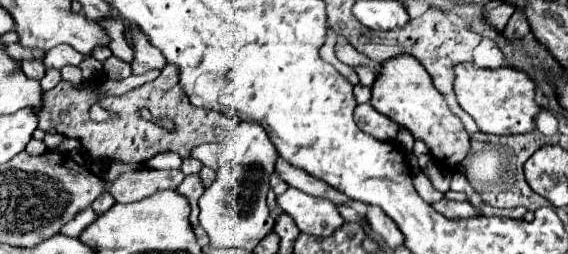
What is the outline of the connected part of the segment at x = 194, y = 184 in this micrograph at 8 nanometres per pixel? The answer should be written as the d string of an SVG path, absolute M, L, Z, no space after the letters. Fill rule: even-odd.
M198 174L186 176L186 178L182 180L182 184L178 186L178 192L188 198L188 202L190 202L190 206L192 206L190 222L192 222L192 226L194 226L196 230L200 230L200 224L198 224L198 198L200 198L202 192L204 192L204 184L202 184L200 176L198 176Z

